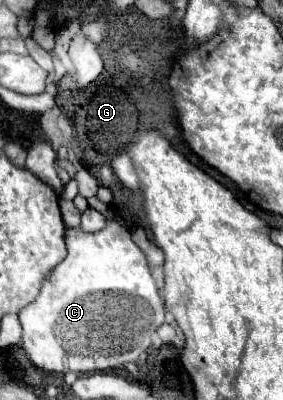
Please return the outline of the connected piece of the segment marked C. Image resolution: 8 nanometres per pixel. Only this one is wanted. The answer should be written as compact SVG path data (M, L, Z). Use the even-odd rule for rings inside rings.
M109 220L107 226L95 234L67 228L65 242L65 260L47 274L39 296L19 312L25 352L37 368L49 372L97 372L135 362L151 346L151 332L165 322L165 304L151 276L145 254L131 240L131 232L115 220Z

